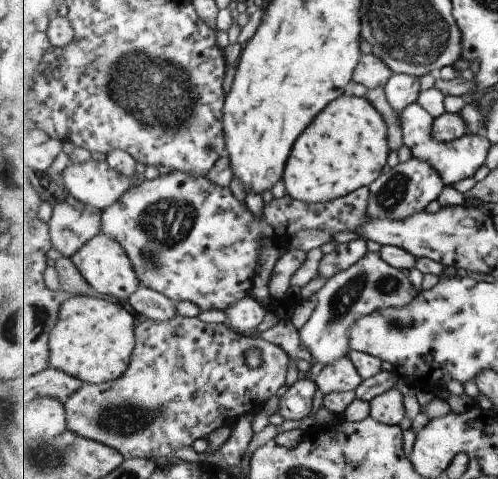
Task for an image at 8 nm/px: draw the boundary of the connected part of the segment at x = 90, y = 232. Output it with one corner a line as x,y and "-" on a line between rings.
61,202
54,206
54,212
51,221
48,223
50,228
51,246
63,257
70,258
76,255
78,251
96,239
101,233
101,211
95,210
81,203
79,206
73,206
69,202

